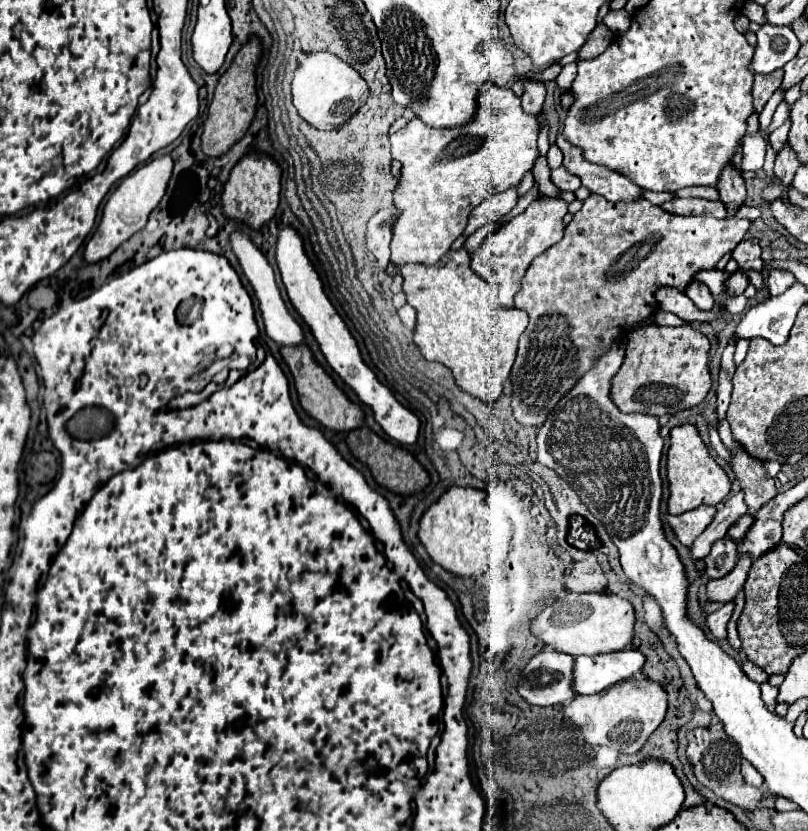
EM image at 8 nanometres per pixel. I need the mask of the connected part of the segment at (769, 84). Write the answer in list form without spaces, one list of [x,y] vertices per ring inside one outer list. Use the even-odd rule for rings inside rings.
[[[778,69],[776,73],[754,77],[754,91],[752,91],[752,95],[754,95],[754,111],[756,113],[760,113],[760,109],[766,105],[766,101],[772,97],[772,93],[780,87],[780,77],[782,75],[784,75],[784,71]]]

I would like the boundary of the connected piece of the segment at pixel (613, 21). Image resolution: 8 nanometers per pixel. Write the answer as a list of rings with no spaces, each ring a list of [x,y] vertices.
[[[622,9],[622,11],[608,11],[604,25],[618,37],[624,35],[630,29],[630,15]]]

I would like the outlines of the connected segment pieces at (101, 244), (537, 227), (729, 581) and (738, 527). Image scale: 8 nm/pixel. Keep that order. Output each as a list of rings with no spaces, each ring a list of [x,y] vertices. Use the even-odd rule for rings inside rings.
[[[166,155],[166,157],[154,159],[146,165],[142,165],[140,169],[136,169],[134,173],[130,173],[128,177],[122,179],[122,183],[116,187],[116,191],[106,201],[102,219],[100,219],[94,235],[86,243],[86,249],[84,249],[86,263],[98,263],[98,261],[106,259],[120,243],[128,241],[136,231],[140,231],[146,225],[150,211],[160,203],[160,199],[166,193],[166,185],[170,181],[172,167],[174,167],[174,161]]]
[[[544,197],[544,199],[532,201],[522,215],[514,217],[512,221],[508,221],[506,225],[498,227],[494,233],[490,233],[484,239],[480,253],[470,255],[470,269],[476,275],[480,275],[482,279],[486,279],[488,283],[498,287],[500,307],[504,307],[504,309],[514,307],[514,295],[520,291],[522,277],[524,277],[528,265],[564,237],[562,219],[566,213],[568,213],[568,205],[560,199]]]
[[[742,557],[726,577],[716,579],[716,581],[708,581],[706,583],[708,601],[710,603],[714,603],[714,601],[732,601],[736,597],[738,589],[742,589],[744,581],[746,581],[746,575],[750,571],[750,565],[752,565],[752,559]]]
[[[750,513],[742,515],[742,517],[740,517],[740,519],[734,523],[734,525],[730,525],[730,529],[726,531],[726,539],[738,541],[740,537],[744,537],[744,533],[746,533],[748,525],[752,525],[752,515],[750,515]]]

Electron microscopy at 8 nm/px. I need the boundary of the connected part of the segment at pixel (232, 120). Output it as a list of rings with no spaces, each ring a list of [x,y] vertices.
[[[252,37],[242,49],[240,53],[234,57],[230,69],[220,77],[218,85],[216,85],[216,91],[214,91],[214,99],[208,107],[208,119],[204,121],[202,125],[202,151],[204,155],[208,157],[220,157],[224,155],[234,143],[238,143],[252,119],[254,119],[254,113],[256,113],[256,103],[258,103],[258,97],[256,97],[256,63],[258,63],[258,57],[260,57],[260,41],[256,37]]]

